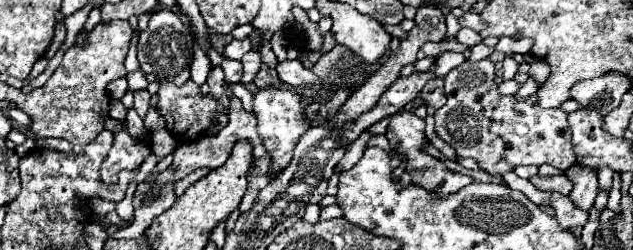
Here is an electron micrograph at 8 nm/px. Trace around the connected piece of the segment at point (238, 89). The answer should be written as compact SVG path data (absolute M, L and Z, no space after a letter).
M231 85L231 89L233 89L233 93L235 93L235 97L243 103L243 107L245 107L245 111L251 111L251 107L253 107L253 93L247 89L247 87L243 87L243 85Z

